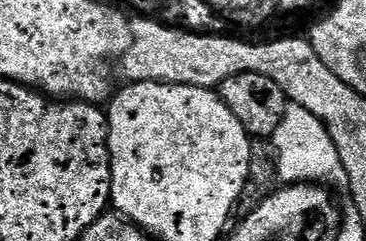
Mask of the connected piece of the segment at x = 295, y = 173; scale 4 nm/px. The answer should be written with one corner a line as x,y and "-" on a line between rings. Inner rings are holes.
298,104
287,107
280,126
272,137
274,148
278,151
278,176
283,185
308,184
311,182
325,182
327,185
345,185
346,171
340,162
340,154
328,134
328,130
316,118
316,114
308,114

